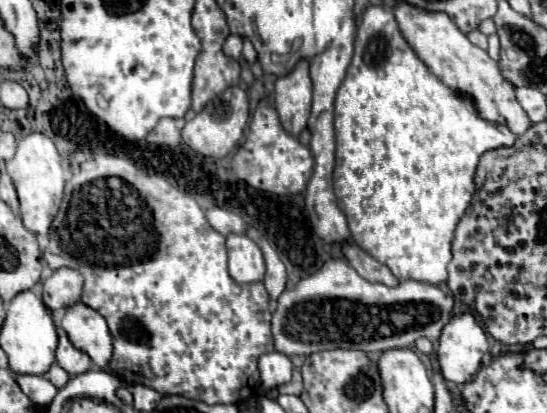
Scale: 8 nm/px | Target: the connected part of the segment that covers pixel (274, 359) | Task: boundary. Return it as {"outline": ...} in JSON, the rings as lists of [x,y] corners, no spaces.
{"outline":[[[275,350],[275,352],[267,352],[259,356],[259,372],[261,372],[263,390],[271,390],[291,380],[293,364],[287,354]]]}

